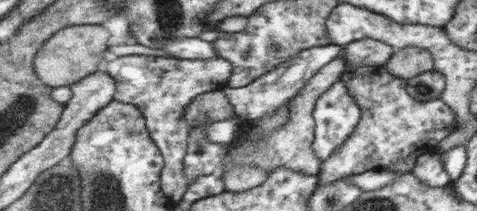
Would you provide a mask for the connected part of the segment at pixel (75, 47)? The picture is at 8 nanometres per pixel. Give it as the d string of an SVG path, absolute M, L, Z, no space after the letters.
M102 24L74 25L58 31L49 39L37 55L37 73L50 87L73 86L96 73L106 57L112 31Z

